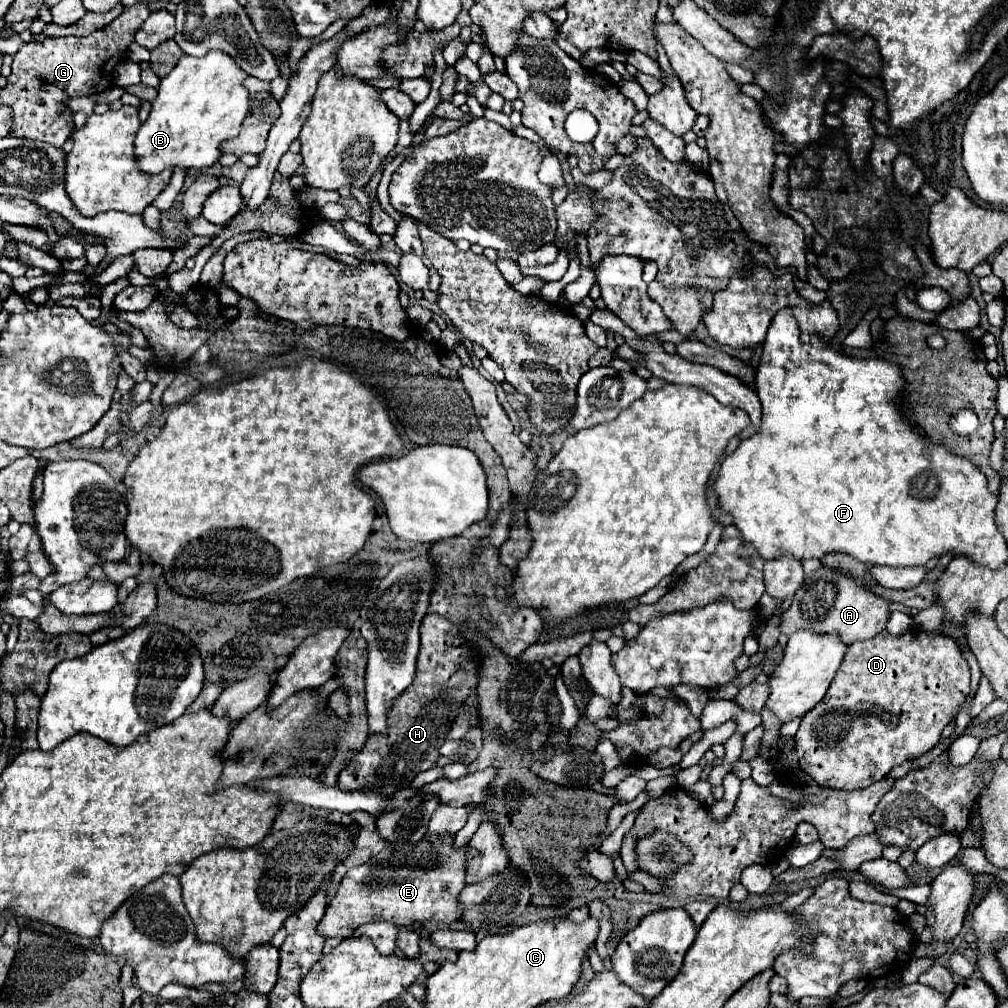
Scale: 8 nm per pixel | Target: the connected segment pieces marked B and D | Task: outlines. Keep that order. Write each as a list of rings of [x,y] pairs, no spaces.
[[[209,51],[201,59],[193,59],[187,55],[181,57],[177,67],[167,77],[161,79],[159,95],[153,101],[153,109],[147,121],[137,131],[137,137],[133,143],[135,147],[133,155],[139,169],[143,173],[155,175],[155,173],[161,173],[163,169],[173,169],[173,167],[205,169],[217,163],[221,157],[223,141],[239,135],[239,127],[249,113],[249,93],[241,83],[245,77],[247,73],[239,69],[239,65],[221,51]]]
[[[911,629],[901,637],[893,637],[887,631],[881,631],[879,635],[875,635],[869,641],[857,641],[847,649],[847,655],[843,657],[843,663],[835,675],[835,679],[831,681],[831,687],[827,689],[827,695],[801,719],[799,731],[793,737],[795,739],[795,751],[797,751],[797,759],[799,759],[799,767],[811,777],[815,779],[821,787],[831,787],[831,789],[843,789],[843,791],[855,791],[855,789],[865,789],[871,783],[877,783],[879,779],[883,779],[893,767],[915,759],[923,753],[927,753],[933,745],[939,743],[941,733],[945,729],[945,725],[953,719],[953,711],[957,705],[961,705],[965,701],[969,693],[969,663],[965,661],[965,657],[959,653],[957,643],[951,637],[945,635],[929,635],[921,629]]]

